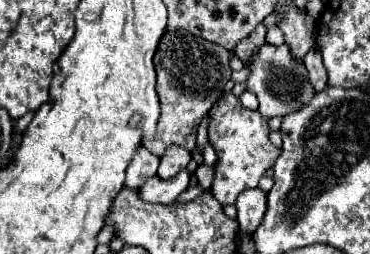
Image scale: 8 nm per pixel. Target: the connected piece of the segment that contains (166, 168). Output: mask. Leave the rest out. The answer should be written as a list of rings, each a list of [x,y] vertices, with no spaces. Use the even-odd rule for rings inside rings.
[[[171,146],[171,148],[167,148],[165,156],[161,158],[161,164],[159,164],[159,168],[157,168],[157,176],[159,176],[161,180],[169,180],[169,178],[173,178],[179,170],[187,168],[189,160],[191,160],[191,154],[189,154],[185,148],[181,148],[181,146]]]

